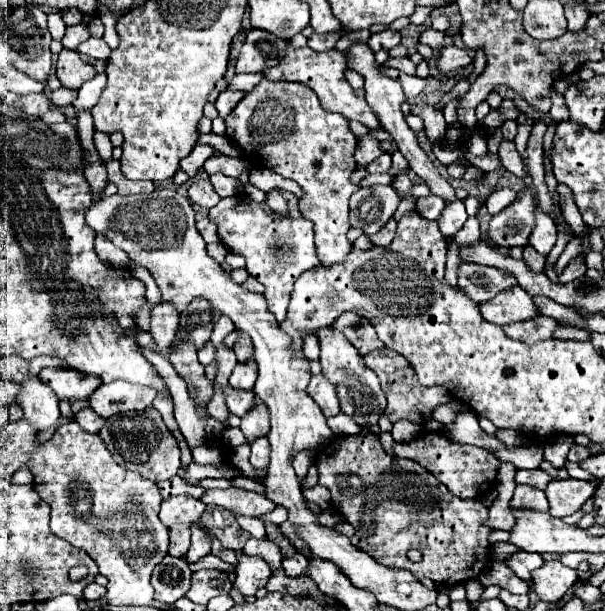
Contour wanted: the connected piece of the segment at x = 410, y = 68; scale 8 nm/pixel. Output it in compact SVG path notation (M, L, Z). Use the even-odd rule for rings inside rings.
M388 57L384 65L386 65L386 67L400 69L400 71L404 71L404 73L410 73L410 75L416 71L416 65L414 65L414 63L412 63L408 57Z

